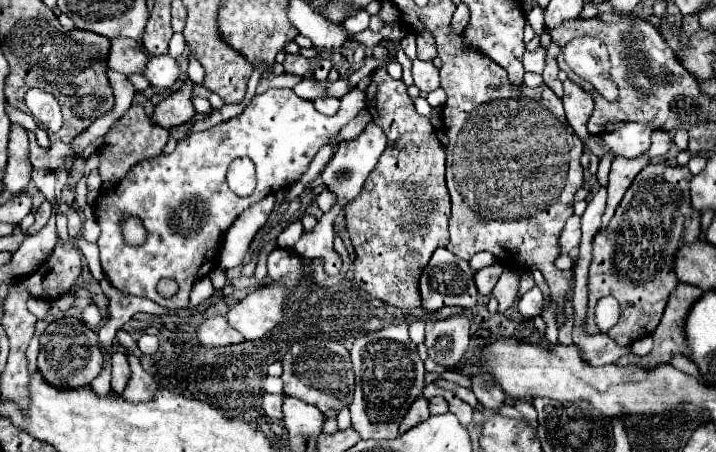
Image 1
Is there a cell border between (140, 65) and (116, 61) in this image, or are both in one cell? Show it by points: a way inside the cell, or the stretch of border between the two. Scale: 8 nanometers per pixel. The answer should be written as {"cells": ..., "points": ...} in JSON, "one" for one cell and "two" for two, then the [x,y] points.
{"cells":"one","points":[[128,65]]}

